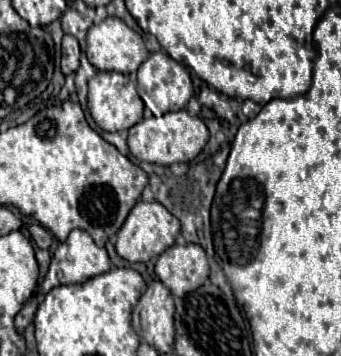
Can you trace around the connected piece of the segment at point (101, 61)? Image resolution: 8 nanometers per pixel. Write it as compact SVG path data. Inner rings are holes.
M105 18L99 24L93 24L91 30L87 32L87 50L85 50L87 60L101 72L121 72L121 74L131 74L137 72L137 68L149 58L149 52L145 50L143 38L131 30L121 18Z

